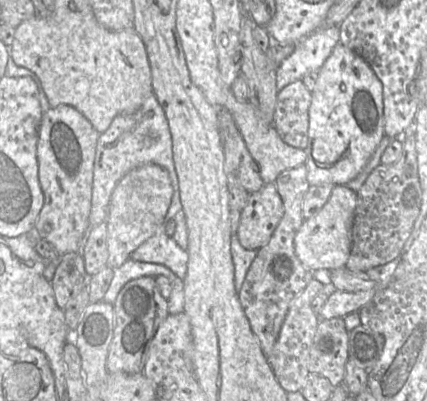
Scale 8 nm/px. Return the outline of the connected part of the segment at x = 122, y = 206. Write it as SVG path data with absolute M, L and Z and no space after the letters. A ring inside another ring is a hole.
M152 163L131 170L117 183L110 197L106 218L108 267L120 267L136 248L154 235L166 217L172 195L167 170Z

